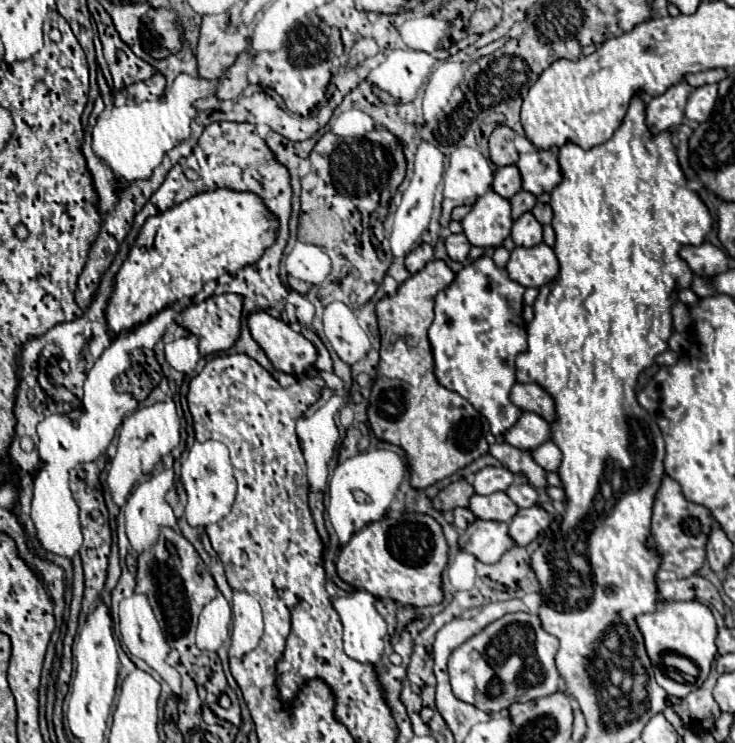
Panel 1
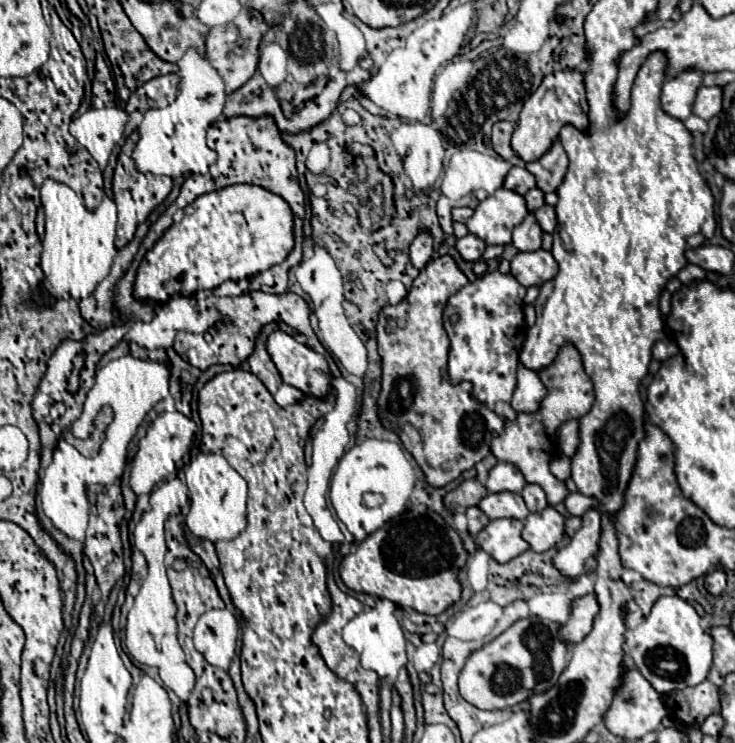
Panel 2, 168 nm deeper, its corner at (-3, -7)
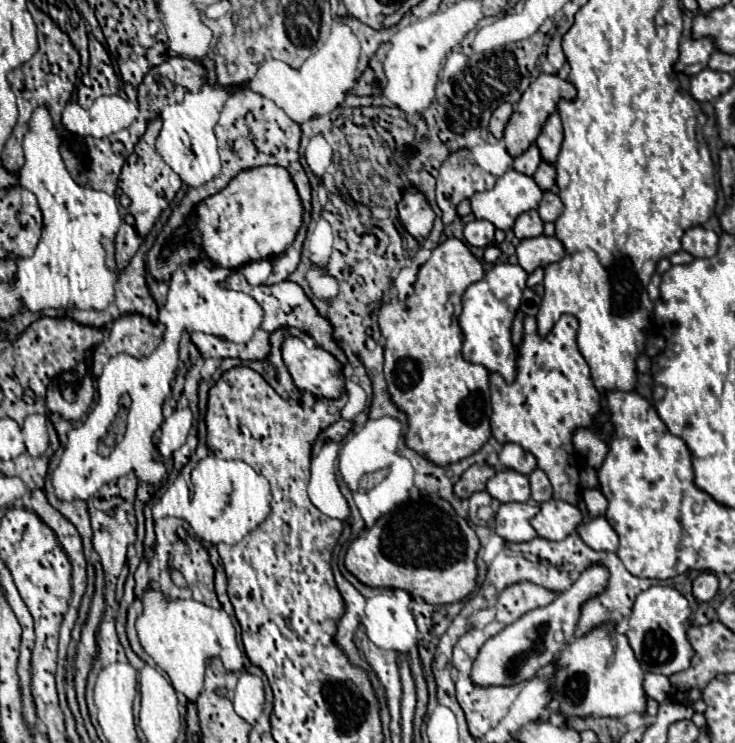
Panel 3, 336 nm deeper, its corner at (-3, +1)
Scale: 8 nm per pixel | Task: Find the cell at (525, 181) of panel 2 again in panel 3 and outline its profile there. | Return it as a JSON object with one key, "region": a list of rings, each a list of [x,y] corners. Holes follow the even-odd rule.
{"region":[[[530,145],[520,157],[514,159],[514,169],[520,171],[520,173],[534,175],[534,171],[536,171],[538,165],[540,165],[540,161],[542,161],[542,155],[540,155],[538,147],[536,147],[536,145]]]}

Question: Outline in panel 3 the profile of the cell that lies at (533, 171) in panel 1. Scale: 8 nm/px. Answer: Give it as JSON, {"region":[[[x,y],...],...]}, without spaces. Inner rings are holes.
{"region":[[[554,111],[546,119],[546,123],[542,127],[542,133],[536,139],[536,145],[538,145],[540,153],[542,153],[542,159],[556,163],[556,157],[558,157],[558,151],[560,151],[560,145],[562,145],[562,139],[564,139],[562,121],[560,121],[558,111]]]}

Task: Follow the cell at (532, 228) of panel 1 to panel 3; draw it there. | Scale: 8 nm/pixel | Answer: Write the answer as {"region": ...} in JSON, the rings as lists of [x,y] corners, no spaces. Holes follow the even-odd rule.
{"region":[[[526,211],[516,219],[514,225],[514,235],[518,239],[526,239],[526,237],[538,237],[542,235],[542,219],[538,215],[538,211]]]}

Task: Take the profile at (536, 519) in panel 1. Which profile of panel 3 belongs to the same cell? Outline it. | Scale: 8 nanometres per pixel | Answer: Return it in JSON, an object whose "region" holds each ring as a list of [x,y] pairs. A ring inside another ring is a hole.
{"region":[[[552,499],[540,505],[540,513],[532,519],[532,527],[544,539],[562,541],[576,531],[582,519],[582,511],[576,505]]]}

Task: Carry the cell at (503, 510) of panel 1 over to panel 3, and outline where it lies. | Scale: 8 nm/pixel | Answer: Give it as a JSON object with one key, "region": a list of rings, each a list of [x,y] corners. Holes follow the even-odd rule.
{"region":[[[504,469],[498,471],[490,481],[486,489],[494,499],[500,503],[510,503],[510,501],[520,501],[526,503],[530,499],[530,483],[528,477],[514,471],[514,469]]]}

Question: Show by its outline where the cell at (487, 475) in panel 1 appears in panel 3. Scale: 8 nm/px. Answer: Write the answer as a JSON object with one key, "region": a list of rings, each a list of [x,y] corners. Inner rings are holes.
{"region":[[[506,443],[500,451],[502,469],[514,469],[522,475],[530,475],[536,469],[536,457],[522,449],[518,443]]]}

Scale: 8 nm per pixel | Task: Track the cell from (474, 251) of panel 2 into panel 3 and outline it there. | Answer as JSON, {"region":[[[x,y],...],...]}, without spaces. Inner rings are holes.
{"region":[[[474,219],[470,223],[466,223],[464,227],[464,237],[470,245],[474,247],[486,247],[488,243],[494,243],[494,231],[496,227],[490,221],[484,219]]]}

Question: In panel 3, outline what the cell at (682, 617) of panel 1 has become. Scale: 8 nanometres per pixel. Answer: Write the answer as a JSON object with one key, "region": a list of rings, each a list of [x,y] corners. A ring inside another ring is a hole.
{"region":[[[654,585],[636,597],[626,637],[636,655],[636,661],[644,671],[670,677],[672,673],[688,669],[692,659],[692,647],[688,645],[686,639],[688,619],[690,619],[688,601],[674,587]]]}

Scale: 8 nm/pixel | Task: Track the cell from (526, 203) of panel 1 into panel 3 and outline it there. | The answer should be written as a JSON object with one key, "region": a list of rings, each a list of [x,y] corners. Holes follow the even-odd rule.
{"region":[[[542,161],[540,167],[536,169],[534,177],[536,177],[536,183],[540,185],[540,189],[548,191],[556,183],[556,167],[552,163],[548,163],[548,161]]]}

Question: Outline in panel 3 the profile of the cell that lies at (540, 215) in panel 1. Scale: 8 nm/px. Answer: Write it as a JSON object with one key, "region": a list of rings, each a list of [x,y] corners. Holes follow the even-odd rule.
{"region":[[[546,191],[542,201],[540,201],[540,207],[538,207],[538,213],[540,213],[542,221],[556,221],[562,211],[564,211],[564,205],[562,205],[560,197],[552,191]]]}

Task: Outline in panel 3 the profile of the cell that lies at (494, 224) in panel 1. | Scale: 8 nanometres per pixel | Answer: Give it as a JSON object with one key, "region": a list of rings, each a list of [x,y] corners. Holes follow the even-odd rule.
{"region":[[[508,169],[502,177],[498,177],[496,185],[490,191],[482,191],[482,193],[474,193],[470,197],[472,201],[472,213],[476,215],[476,219],[486,219],[490,223],[494,223],[496,229],[508,231],[512,229],[516,217],[520,213],[526,213],[530,209],[538,209],[538,203],[542,199],[542,189],[536,185],[534,177],[518,173],[516,169]]]}

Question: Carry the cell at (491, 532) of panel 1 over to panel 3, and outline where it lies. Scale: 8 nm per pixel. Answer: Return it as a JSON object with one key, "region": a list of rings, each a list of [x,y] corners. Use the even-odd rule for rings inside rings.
{"region":[[[504,503],[496,513],[496,533],[510,543],[522,543],[534,539],[538,533],[530,525],[530,519],[540,511],[530,503]]]}

